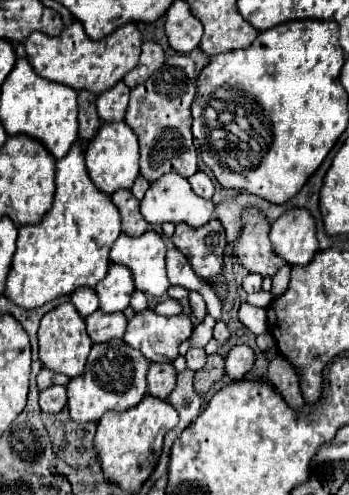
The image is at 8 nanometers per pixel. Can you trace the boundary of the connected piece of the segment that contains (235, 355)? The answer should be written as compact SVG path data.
M240 344L240 346L234 346L228 356L226 356L226 374L232 378L232 380L242 380L254 366L254 352L250 346L246 344Z

